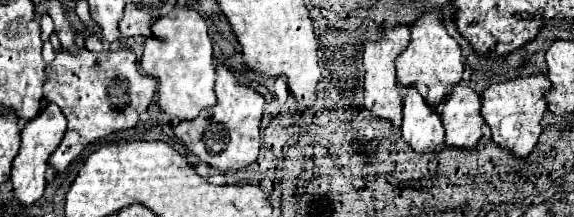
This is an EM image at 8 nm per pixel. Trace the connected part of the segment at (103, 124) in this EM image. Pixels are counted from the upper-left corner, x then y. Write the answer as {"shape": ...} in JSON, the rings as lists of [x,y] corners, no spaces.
{"shape":[[[74,32],[78,52],[68,52],[60,48],[54,60],[46,66],[44,98],[62,108],[68,118],[66,134],[60,146],[50,156],[52,168],[60,174],[68,164],[82,152],[82,148],[94,140],[100,140],[116,130],[126,130],[138,124],[140,112],[144,112],[156,90],[156,80],[144,76],[138,68],[136,54],[130,48],[90,52],[84,46],[84,34]]]}

